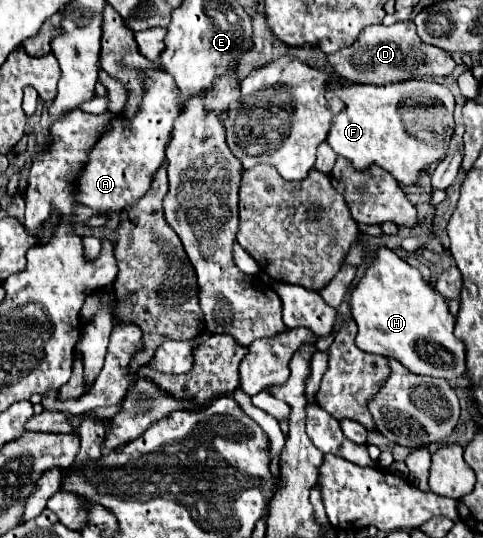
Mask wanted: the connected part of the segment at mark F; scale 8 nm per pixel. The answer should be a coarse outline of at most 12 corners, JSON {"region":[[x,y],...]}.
{"region":[[421,79],[331,88],[327,142],[397,182],[445,156],[455,98]]}

